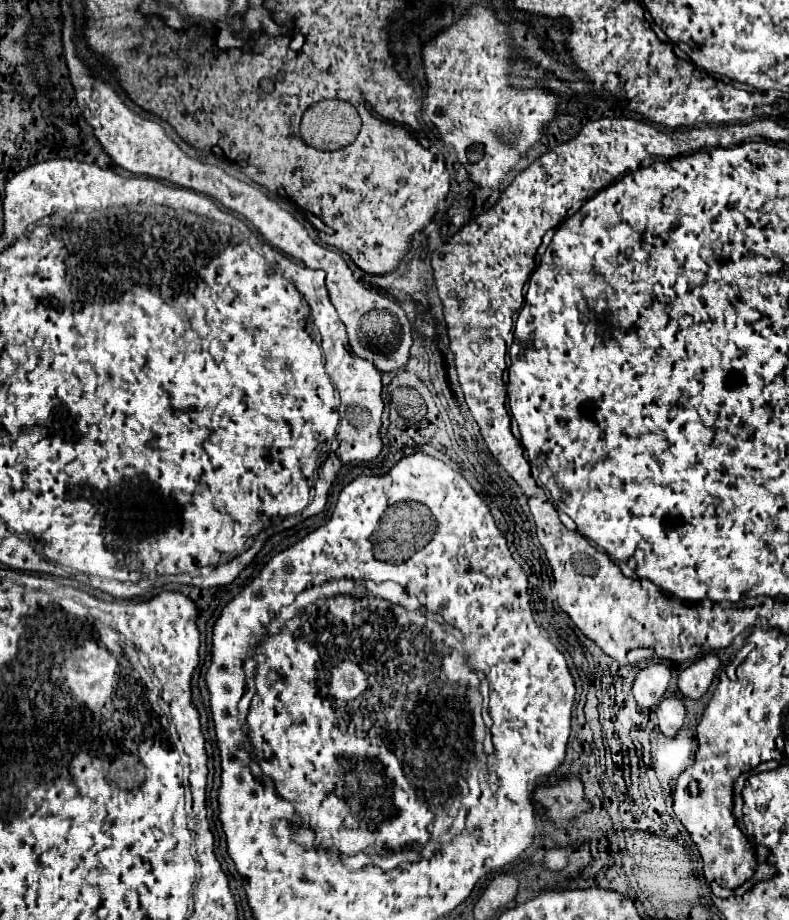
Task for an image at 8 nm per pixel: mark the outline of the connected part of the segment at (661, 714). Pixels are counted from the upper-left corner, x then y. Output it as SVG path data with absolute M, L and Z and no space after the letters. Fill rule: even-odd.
M665 698L657 706L657 718L659 718L659 730L667 736L673 738L679 728L685 722L685 706L679 698Z

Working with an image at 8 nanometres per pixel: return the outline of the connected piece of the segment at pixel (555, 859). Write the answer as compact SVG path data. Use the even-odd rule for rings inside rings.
M561 848L549 850L549 852L546 853L544 860L545 865L549 870L563 870L568 864L566 852Z

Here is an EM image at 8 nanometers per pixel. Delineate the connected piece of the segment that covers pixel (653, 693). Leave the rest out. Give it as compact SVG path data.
M651 664L643 668L633 682L633 694L637 704L643 708L657 706L669 686L669 680L671 670L665 664Z

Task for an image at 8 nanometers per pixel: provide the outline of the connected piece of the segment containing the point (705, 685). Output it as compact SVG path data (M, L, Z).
M707 654L703 658L699 658L695 664L687 666L679 674L679 680L677 680L679 692L687 698L699 700L709 690L719 666L721 666L721 662L715 654Z

